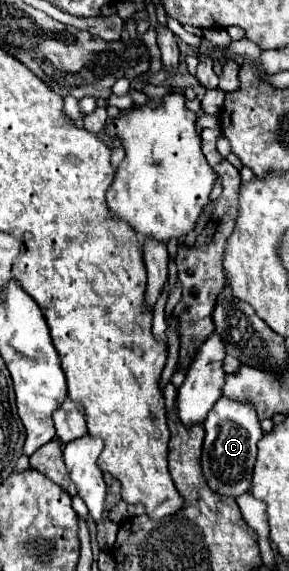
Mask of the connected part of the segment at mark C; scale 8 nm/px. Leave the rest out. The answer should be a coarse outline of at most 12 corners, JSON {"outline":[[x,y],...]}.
{"outline":[[220,397],[204,421],[212,491],[250,489],[262,427],[250,401]]}

